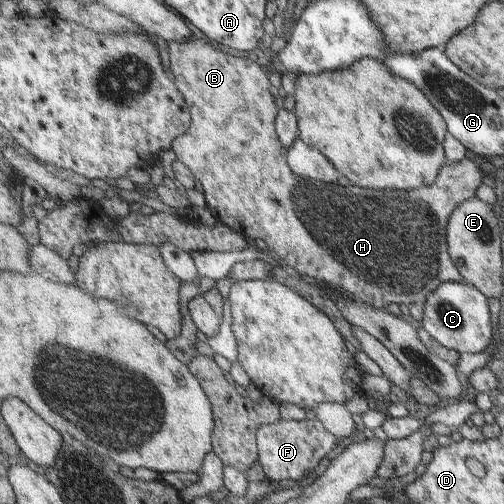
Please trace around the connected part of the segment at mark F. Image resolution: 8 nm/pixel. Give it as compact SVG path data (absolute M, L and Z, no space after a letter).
M280 419L269 425L262 425L255 432L256 461L262 462L271 477L283 476L286 480L299 480L311 468L315 468L327 453L335 448L333 437L317 420L304 419L289 421Z

